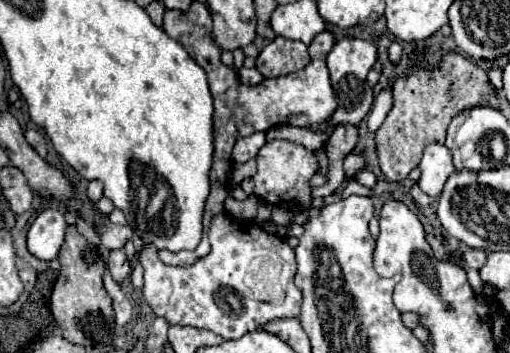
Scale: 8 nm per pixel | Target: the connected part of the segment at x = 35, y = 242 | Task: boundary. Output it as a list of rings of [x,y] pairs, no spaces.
[[[57,208],[43,210],[31,224],[27,232],[27,250],[39,260],[53,260],[65,240],[67,222],[63,212]]]

